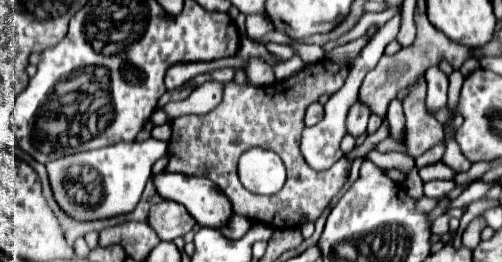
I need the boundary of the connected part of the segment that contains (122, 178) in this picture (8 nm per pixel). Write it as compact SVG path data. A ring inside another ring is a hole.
M147 138L143 142L119 142L99 150L77 152L45 164L53 198L59 208L77 222L105 220L129 214L141 200L141 192L151 178L153 164L167 154L167 142Z

